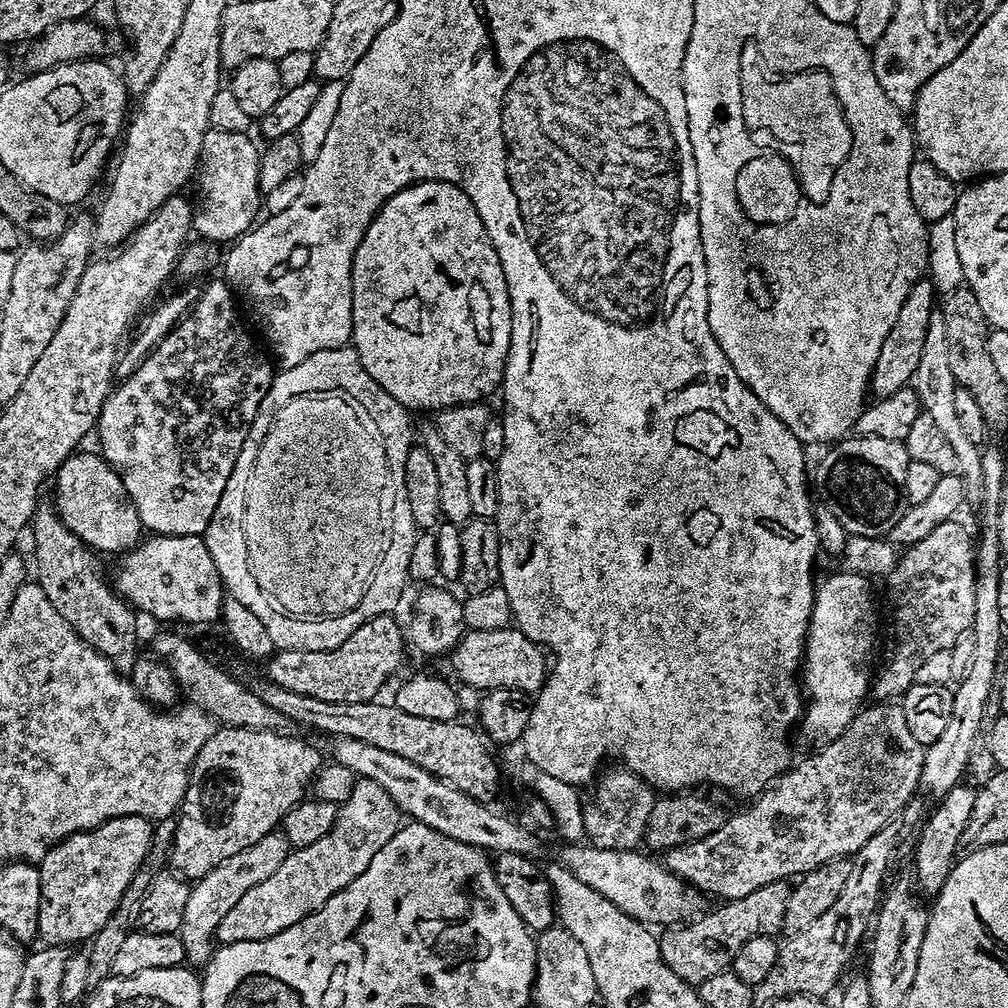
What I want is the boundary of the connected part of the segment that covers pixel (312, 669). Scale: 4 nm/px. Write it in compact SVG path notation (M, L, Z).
M389 614L367 620L334 650L275 651L266 661L266 675L282 690L322 698L322 702L375 701L384 683L399 670L406 653L404 630L399 623L396 625L396 618Z

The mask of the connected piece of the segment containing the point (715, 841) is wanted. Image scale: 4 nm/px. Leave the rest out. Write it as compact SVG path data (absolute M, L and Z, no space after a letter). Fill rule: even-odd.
M872 702L861 707L857 711L856 717L850 722L850 726L846 726L844 733L837 740L827 741L823 747L824 749L817 756L802 761L800 765L797 763L785 772L779 780L765 788L759 796L749 803L752 805L745 812L740 812L737 816L729 815L723 826L714 830L714 834L708 834L706 838L683 844L678 848L671 848L666 854L666 866L677 876L684 877L693 888L700 889L709 897L721 896L719 899L727 902L738 898L746 898L746 894L754 894L754 890L758 890L758 886L766 886L770 882L778 882L779 880L791 881L793 878L805 876L810 870L814 870L831 860L843 860L855 856L858 850L862 850L862 846L866 846L866 842L870 842L870 838L874 838L874 834L878 834L878 830L882 830L882 826L892 823L905 808L909 807L911 800L908 799L912 795L917 795L926 748L925 745L918 742L918 738L914 738L914 734L910 734L910 726L906 726L904 705L900 702Z

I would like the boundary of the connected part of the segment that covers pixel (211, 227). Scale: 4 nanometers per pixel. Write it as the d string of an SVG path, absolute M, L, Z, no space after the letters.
M210 128L203 136L194 180L196 200L193 203L193 229L205 241L215 244L235 241L243 237L259 217L262 208L260 150L250 137L249 133L218 128Z

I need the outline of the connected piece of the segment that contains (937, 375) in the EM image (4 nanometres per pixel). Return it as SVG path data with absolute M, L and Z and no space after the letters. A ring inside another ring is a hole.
M933 311L930 326L926 330L926 343L922 345L922 358L918 358L918 370L914 370L910 386L918 394L923 411L928 412L930 418L934 418L938 430L946 434L946 442L950 442L950 446L953 447L954 454L958 457L958 475L964 480L967 499L979 501L983 490L982 448L981 445L967 440L954 411L954 390L958 385L953 372L950 371L950 346L946 343L946 322L943 311Z

